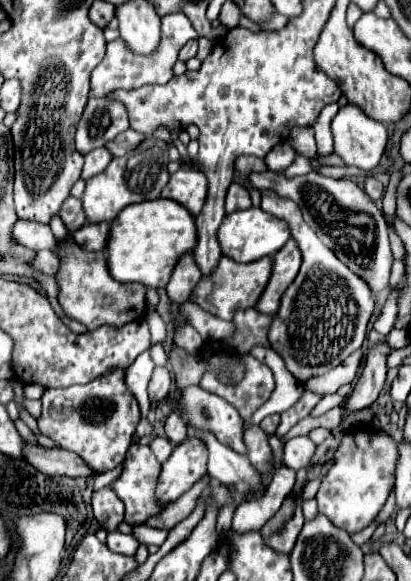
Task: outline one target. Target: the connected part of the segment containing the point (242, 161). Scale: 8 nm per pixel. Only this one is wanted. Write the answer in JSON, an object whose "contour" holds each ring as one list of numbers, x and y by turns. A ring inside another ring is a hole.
{"contour":[[240,155,234,161,234,165,236,165,236,173,240,173,240,179,236,179,238,183,244,183,244,179,246,179,248,173,252,173,252,171,264,171,266,169,264,161,258,159,258,157,252,157,252,155]]}

